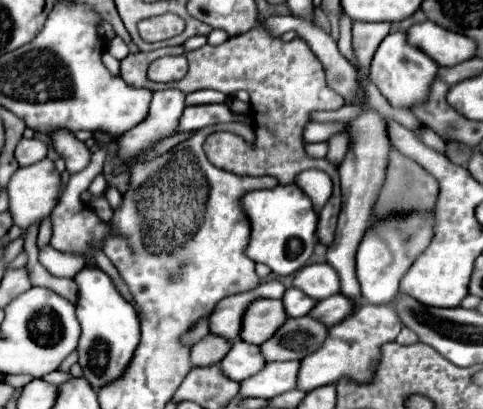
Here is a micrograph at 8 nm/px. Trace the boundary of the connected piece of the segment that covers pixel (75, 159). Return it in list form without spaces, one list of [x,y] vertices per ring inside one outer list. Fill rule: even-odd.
[[[56,130],[56,132],[50,134],[50,138],[54,140],[56,152],[64,158],[66,170],[70,174],[80,172],[90,164],[90,150],[84,146],[84,142],[76,140],[76,136],[72,132]]]

